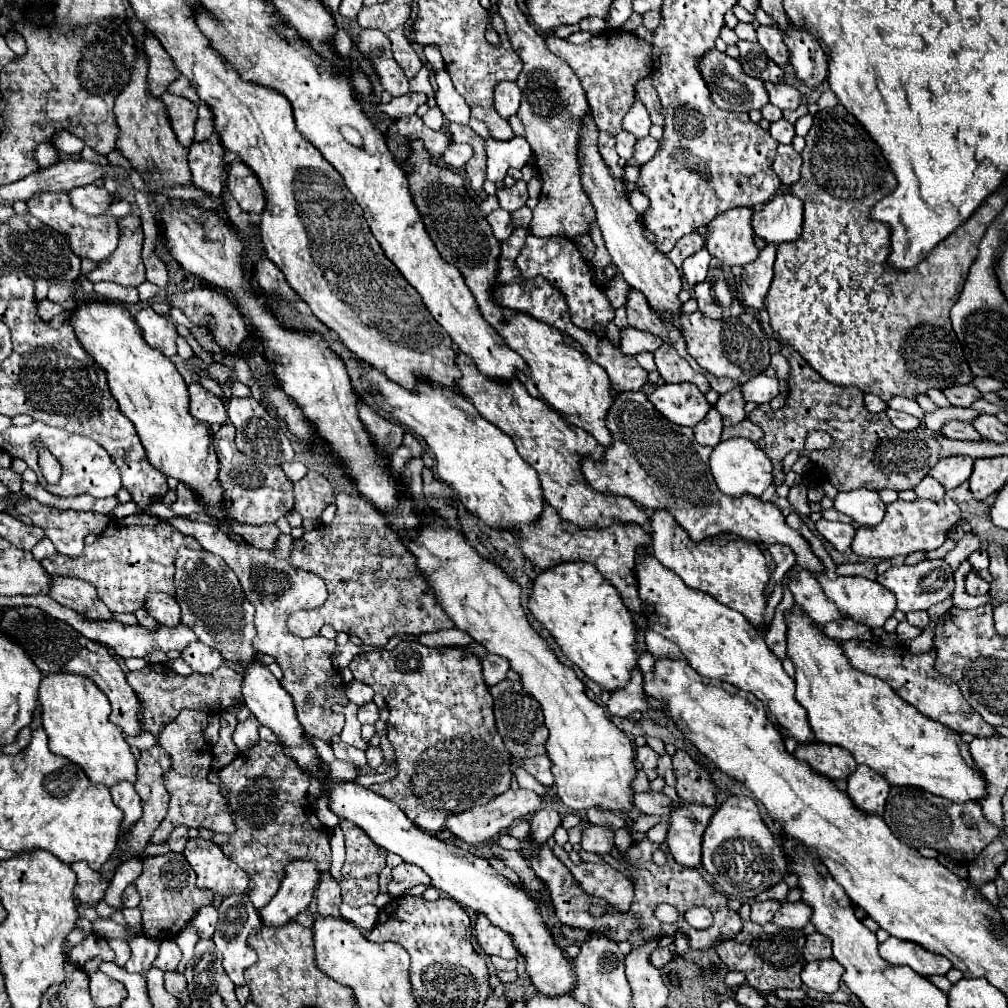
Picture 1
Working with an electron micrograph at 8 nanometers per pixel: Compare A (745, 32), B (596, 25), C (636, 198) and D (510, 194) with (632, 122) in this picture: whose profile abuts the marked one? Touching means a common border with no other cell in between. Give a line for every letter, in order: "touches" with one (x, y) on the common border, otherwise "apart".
A: apart
B: apart
C: apart
D: apart

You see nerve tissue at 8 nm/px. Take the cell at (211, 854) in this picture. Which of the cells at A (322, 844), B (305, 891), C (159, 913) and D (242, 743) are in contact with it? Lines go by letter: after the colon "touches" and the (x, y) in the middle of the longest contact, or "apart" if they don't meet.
A: touches (237, 865)
B: apart
C: touches (195, 875)
D: apart

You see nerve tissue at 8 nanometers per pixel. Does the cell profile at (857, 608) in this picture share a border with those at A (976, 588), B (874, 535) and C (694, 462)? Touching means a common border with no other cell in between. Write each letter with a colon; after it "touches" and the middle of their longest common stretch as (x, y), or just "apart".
A: apart
B: apart
C: touches (809, 546)

